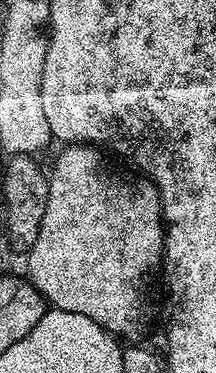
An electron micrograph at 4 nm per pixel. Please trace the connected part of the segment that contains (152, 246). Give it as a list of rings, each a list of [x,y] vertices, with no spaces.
[[[68,144],[56,158],[48,180],[46,216],[38,228],[38,240],[27,251],[26,277],[49,307],[90,316],[113,336],[132,334],[144,314],[144,281],[164,256],[166,223],[160,209],[160,193],[144,176],[127,178],[108,167],[105,151],[87,144]]]

